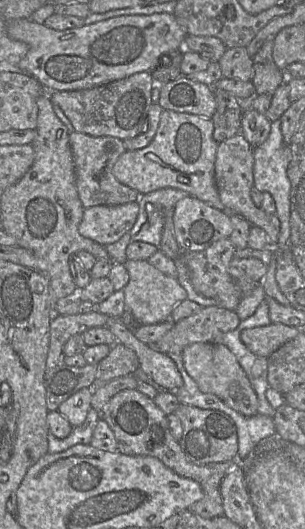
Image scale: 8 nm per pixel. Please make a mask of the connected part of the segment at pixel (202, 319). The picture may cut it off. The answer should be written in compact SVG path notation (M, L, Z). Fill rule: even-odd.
M205 306L202 309L178 322L157 342L149 346L161 353L182 353L183 349L193 343L221 343L225 333L236 329L240 323L240 318L235 311L219 306Z

